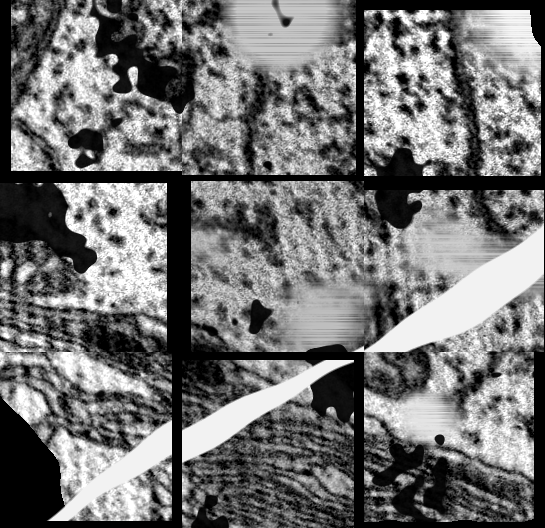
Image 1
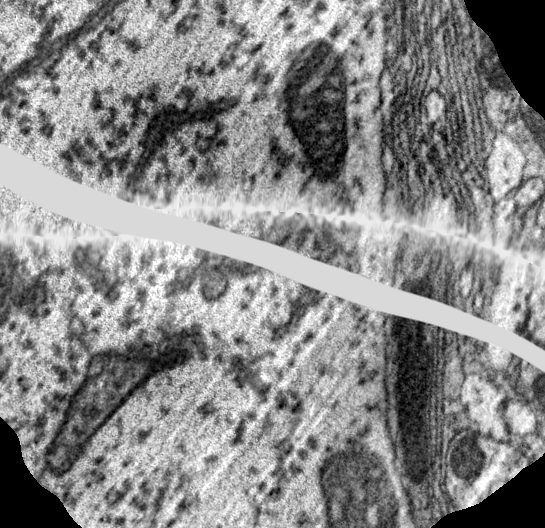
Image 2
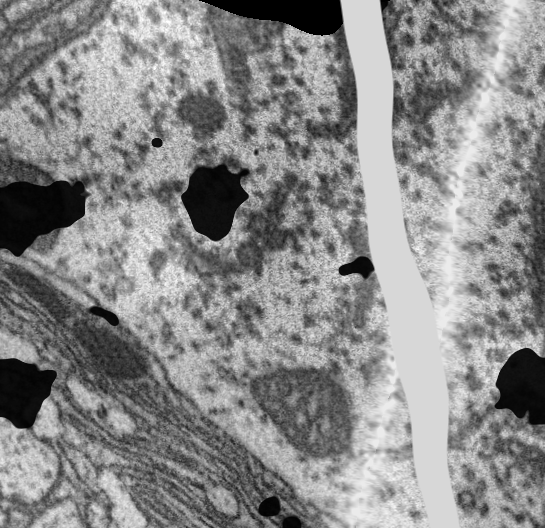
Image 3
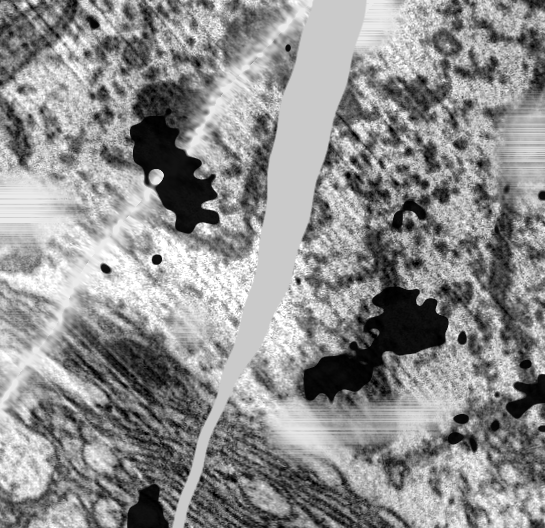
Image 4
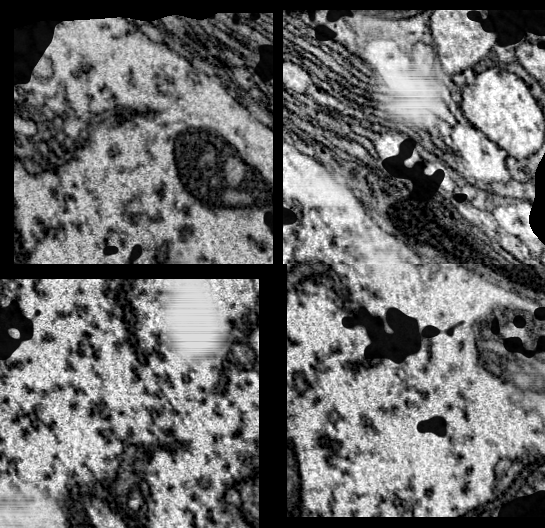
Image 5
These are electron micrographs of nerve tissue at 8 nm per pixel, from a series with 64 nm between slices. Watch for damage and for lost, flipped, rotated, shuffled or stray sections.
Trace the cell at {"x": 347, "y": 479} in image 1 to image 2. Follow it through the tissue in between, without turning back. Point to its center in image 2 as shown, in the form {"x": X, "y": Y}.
{"x": 435, "y": 105}

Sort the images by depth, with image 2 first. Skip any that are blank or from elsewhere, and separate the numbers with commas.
2, 5, 3, 4, 1

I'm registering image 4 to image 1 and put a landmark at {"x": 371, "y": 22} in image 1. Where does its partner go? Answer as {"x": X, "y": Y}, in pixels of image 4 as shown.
{"x": 439, "y": 96}

